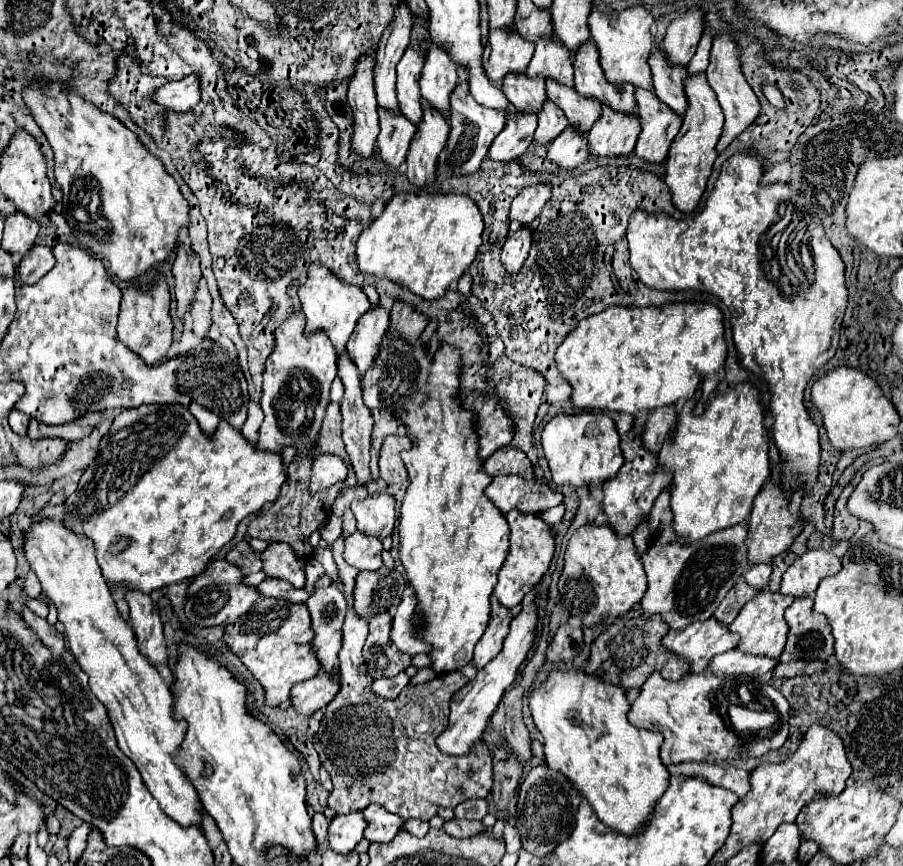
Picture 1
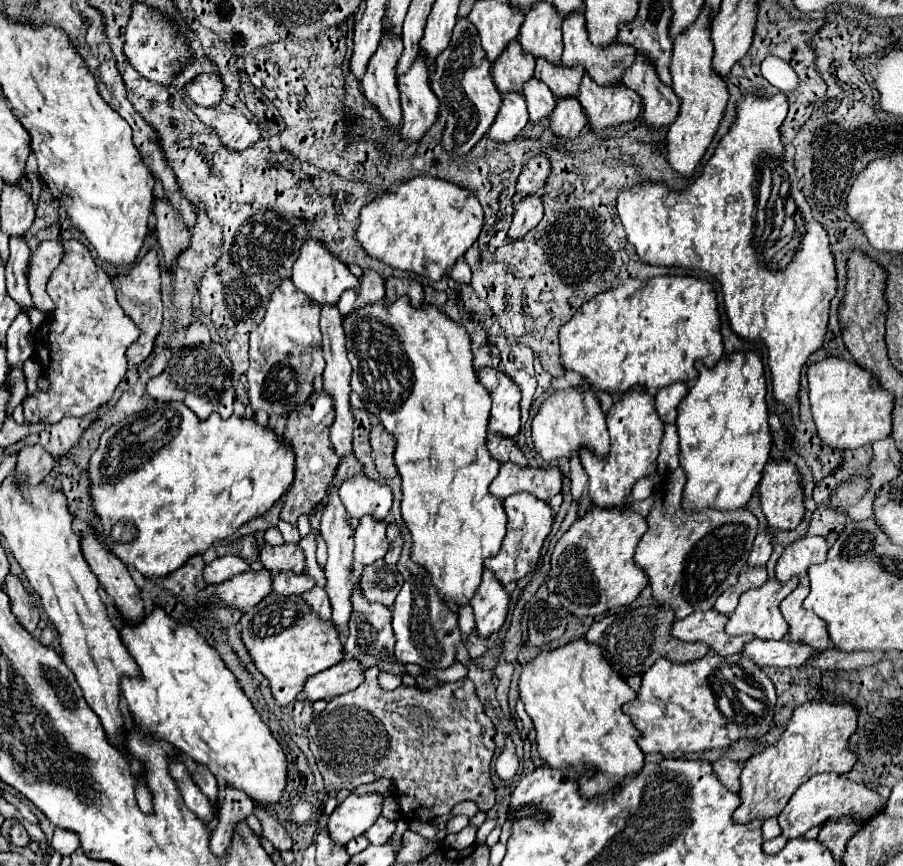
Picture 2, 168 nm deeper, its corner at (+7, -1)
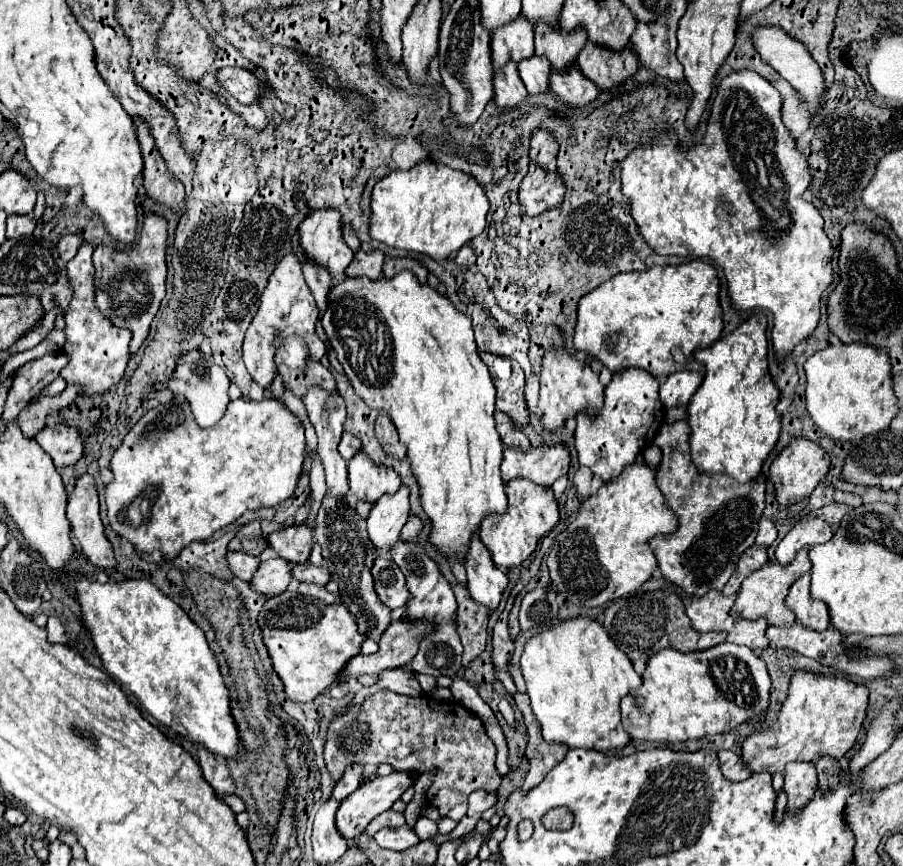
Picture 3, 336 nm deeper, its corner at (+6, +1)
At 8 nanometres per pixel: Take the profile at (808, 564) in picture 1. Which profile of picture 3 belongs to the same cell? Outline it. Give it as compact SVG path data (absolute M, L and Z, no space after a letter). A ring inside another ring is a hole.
M804 518L798 520L792 530L786 534L786 538L776 548L776 560L778 564L786 566L794 560L798 550L802 548L814 548L818 544L824 544L832 538L832 528L822 518Z

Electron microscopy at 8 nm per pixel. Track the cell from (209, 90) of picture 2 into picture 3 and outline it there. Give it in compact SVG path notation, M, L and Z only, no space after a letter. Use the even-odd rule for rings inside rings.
M220 68L216 72L216 80L240 104L252 104L252 102L256 102L258 84L262 82L254 72L242 70L242 68Z

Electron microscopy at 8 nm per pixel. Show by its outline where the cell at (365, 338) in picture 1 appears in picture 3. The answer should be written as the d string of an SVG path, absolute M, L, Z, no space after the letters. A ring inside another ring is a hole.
M358 250L352 264L346 270L348 278L370 278L370 280L380 280L382 278L382 262L384 262L384 254L374 250L374 252L362 252Z

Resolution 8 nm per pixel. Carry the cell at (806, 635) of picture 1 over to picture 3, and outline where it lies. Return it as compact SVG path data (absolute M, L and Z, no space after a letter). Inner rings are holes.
M804 574L802 578L798 578L796 584L792 584L784 602L796 614L796 620L802 626L808 626L816 632L824 632L830 626L828 608L824 606L824 602L812 602L808 588L810 588L810 574Z

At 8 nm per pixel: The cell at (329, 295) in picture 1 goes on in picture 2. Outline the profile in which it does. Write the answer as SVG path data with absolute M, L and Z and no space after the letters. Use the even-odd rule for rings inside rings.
M307 238L303 242L299 258L297 258L295 266L293 266L291 280L301 292L305 292L319 306L337 304L345 290L359 288L359 280L349 272L349 268L335 254L327 252L327 248L325 248L325 244L321 240L313 240L313 238Z

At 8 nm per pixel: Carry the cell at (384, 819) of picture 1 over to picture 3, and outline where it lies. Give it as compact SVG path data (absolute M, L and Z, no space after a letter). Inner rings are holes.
M402 826L402 828L382 828L376 832L374 840L382 846L382 848L390 848L390 850L408 850L410 846L418 844L420 838L414 834L412 828Z

